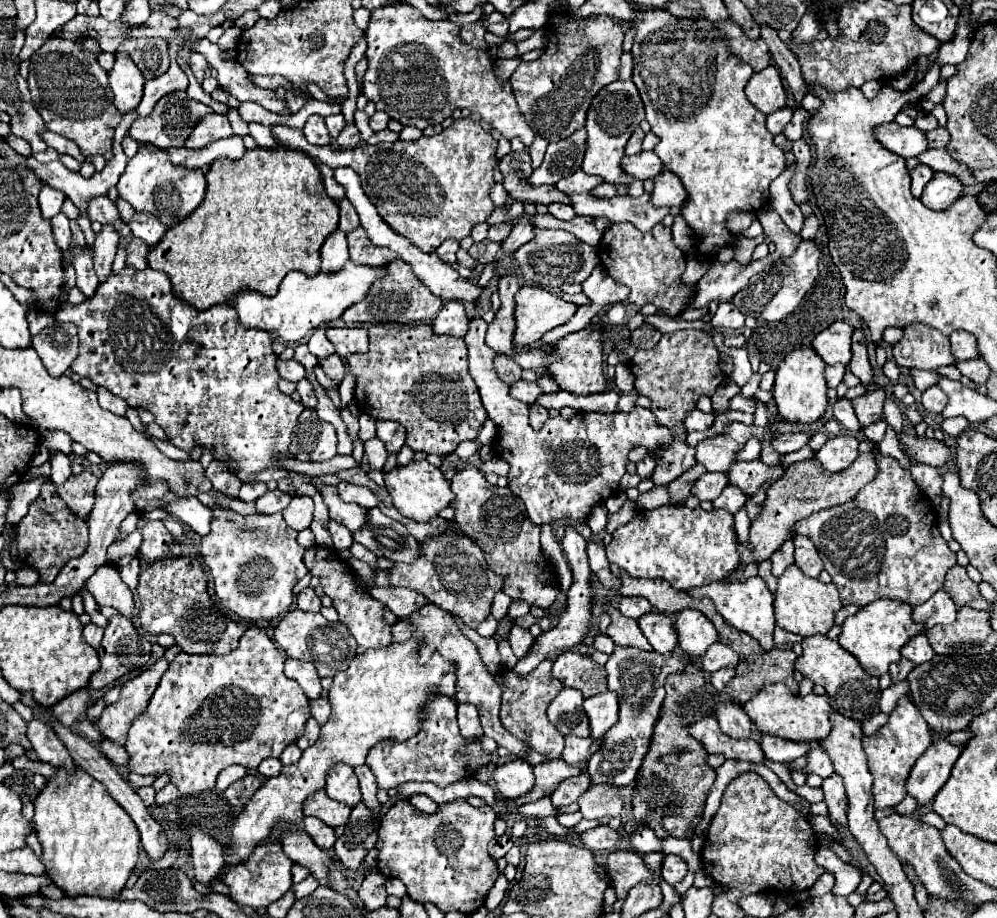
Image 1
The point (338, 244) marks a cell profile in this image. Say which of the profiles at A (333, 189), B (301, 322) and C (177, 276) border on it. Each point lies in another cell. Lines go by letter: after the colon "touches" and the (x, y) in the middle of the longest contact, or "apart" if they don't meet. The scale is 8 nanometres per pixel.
A: apart
B: touches (335, 271)
C: touches (322, 246)

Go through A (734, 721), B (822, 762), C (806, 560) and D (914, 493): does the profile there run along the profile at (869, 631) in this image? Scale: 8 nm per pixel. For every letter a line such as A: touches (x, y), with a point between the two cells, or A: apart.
A: apart
B: apart
C: apart
D: touches (888, 599)

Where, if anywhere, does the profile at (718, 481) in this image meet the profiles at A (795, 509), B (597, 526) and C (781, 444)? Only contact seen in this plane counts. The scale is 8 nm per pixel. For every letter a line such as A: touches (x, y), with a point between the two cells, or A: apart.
A: apart
B: apart
C: apart

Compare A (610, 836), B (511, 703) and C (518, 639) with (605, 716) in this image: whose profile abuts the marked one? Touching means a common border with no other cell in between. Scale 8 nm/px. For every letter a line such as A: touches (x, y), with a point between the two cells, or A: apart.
A: apart
B: apart
C: apart

